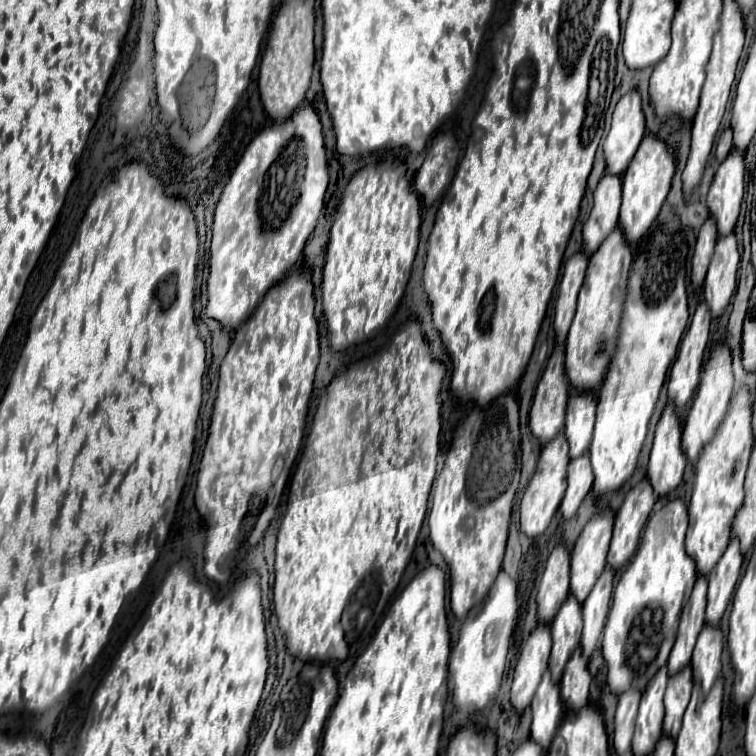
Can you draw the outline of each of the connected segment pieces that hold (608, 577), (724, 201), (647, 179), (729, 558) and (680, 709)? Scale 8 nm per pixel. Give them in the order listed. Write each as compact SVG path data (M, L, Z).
M606 566L602 576L598 578L594 590L582 604L582 614L584 614L584 632L582 632L582 654L590 658L590 654L598 648L598 640L602 636L606 616L610 610L610 598L612 598L612 582L614 582L614 570Z
M734 150L726 162L720 164L714 182L708 192L708 208L712 218L716 220L716 228L720 236L732 234L740 206L744 198L744 158Z
M646 136L642 140L642 146L638 148L638 154L634 154L626 174L622 176L622 208L620 208L620 228L626 234L628 242L638 242L654 224L658 218L658 212L668 196L670 182L676 170L674 154L668 150L668 146L658 140L656 136Z
M732 538L724 556L716 564L716 568L708 576L708 608L706 608L706 624L718 628L720 620L732 600L736 582L740 578L742 568L742 554L738 540Z
M686 668L682 670L682 674L676 674L674 678L670 678L664 694L664 706L666 706L664 734L672 740L676 740L680 732L682 716L690 702L690 696L692 696L692 670Z

